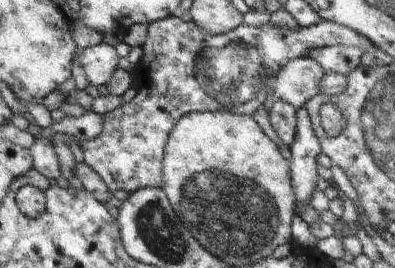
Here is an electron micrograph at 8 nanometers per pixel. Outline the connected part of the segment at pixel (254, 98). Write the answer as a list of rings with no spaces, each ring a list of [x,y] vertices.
[[[167,17],[147,26],[146,41],[140,47],[136,58],[137,78],[139,82],[137,95],[121,108],[103,115],[103,132],[95,140],[80,141],[80,148],[84,155],[84,162],[96,170],[109,186],[109,190],[125,190],[137,192],[141,188],[163,188],[164,156],[166,146],[177,122],[189,114],[202,112],[217,112],[226,110],[231,114],[258,116],[262,112],[262,103],[269,94],[273,76],[281,66],[289,60],[303,58],[313,48],[326,46],[345,46],[369,51],[372,43],[359,36],[357,32],[339,26],[334,22],[320,21],[310,27],[299,27],[295,30],[275,26],[267,22],[260,26],[236,26],[235,29],[222,35],[212,35],[201,30],[193,20],[185,22],[180,17]]]

